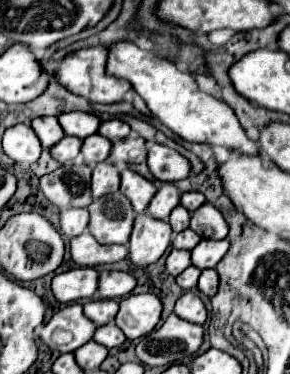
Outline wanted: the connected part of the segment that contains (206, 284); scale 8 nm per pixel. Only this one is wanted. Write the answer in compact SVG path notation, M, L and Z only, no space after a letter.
M213 268L203 270L201 276L199 276L199 284L197 284L197 288L199 288L203 294L207 294L207 296L215 296L217 286L219 286L217 270L213 270Z

